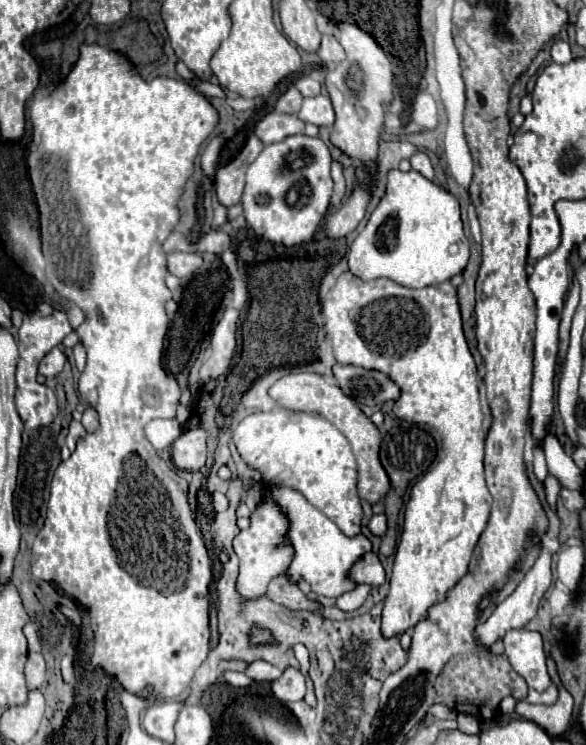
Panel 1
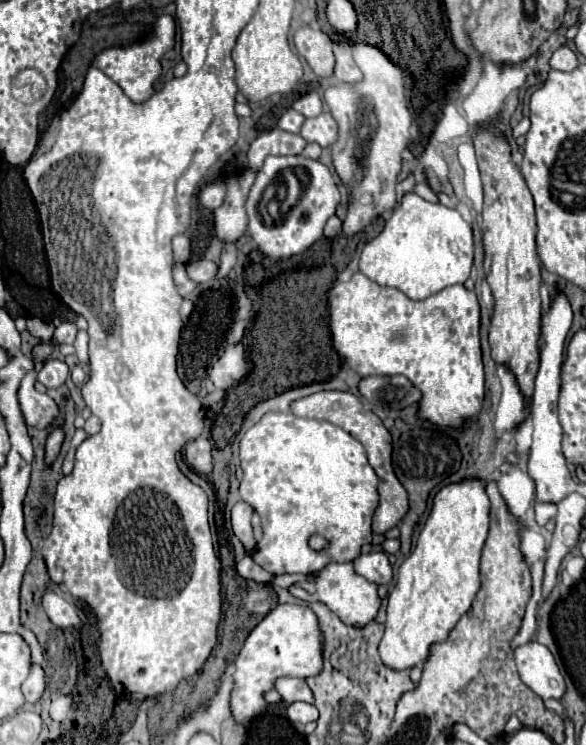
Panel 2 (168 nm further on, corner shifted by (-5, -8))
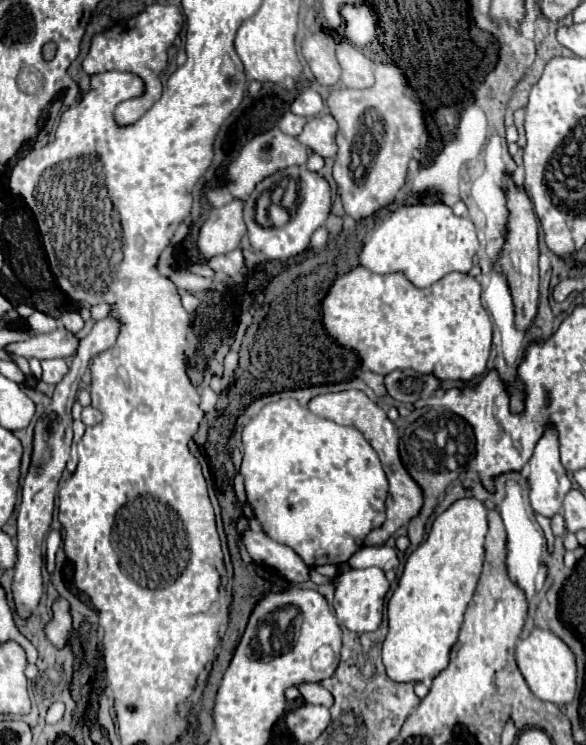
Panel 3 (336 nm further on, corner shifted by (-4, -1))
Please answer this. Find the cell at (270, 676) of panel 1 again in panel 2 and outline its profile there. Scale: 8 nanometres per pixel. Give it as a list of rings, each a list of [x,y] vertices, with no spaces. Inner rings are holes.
[[[281,677],[281,679],[277,679],[277,683],[273,683],[273,687],[275,687],[275,691],[279,691],[279,695],[283,697],[285,703],[291,703],[291,701],[313,703],[311,689],[307,687],[307,683],[303,679]]]

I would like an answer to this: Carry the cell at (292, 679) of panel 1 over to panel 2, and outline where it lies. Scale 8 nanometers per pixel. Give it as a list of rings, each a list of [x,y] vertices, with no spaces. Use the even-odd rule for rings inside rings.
[[[289,703],[287,717],[295,725],[305,725],[309,721],[315,721],[319,717],[319,713],[317,713],[315,705],[311,705],[311,703]]]

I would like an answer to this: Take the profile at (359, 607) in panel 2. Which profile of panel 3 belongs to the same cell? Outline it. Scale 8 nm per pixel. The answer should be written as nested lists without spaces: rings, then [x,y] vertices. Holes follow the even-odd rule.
[[[348,564],[342,566],[340,576],[336,580],[336,596],[334,596],[334,612],[336,618],[354,632],[372,632],[378,630],[382,624],[382,610],[384,610],[384,596],[390,588],[384,572],[380,568],[366,568],[354,570]]]

